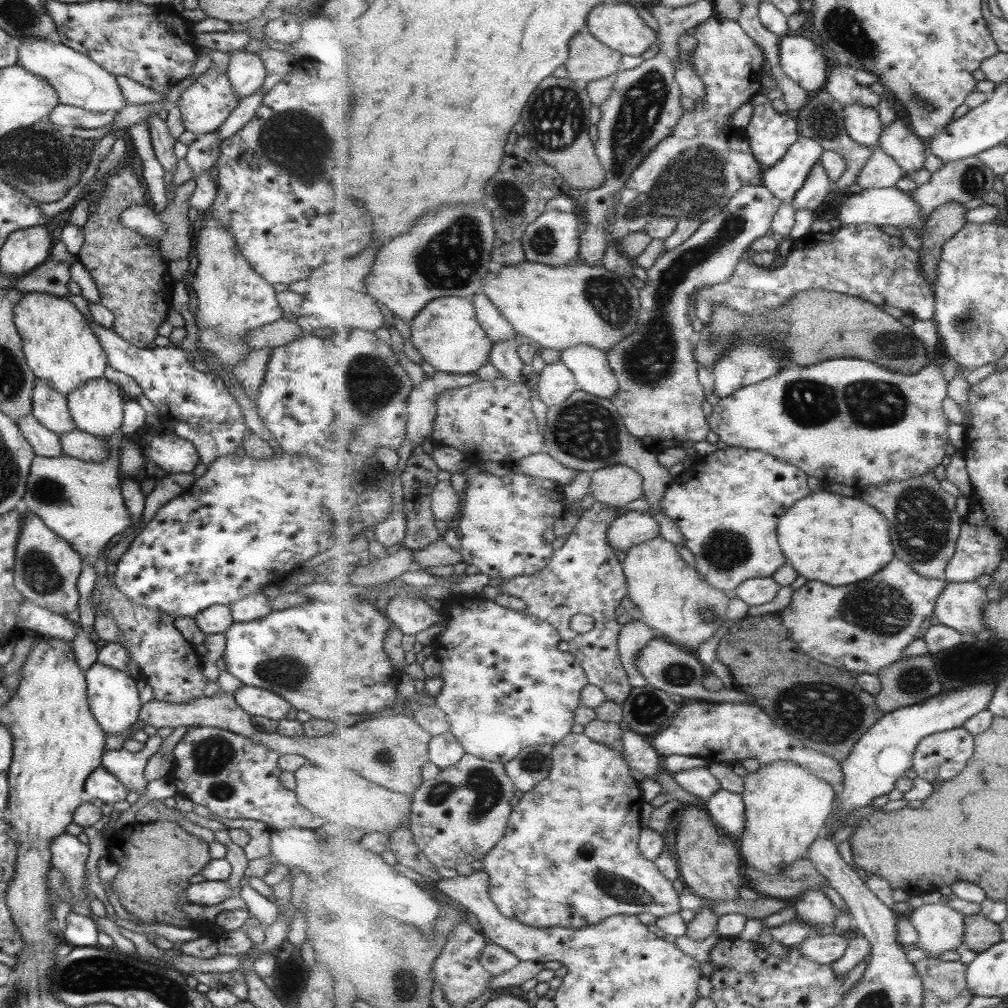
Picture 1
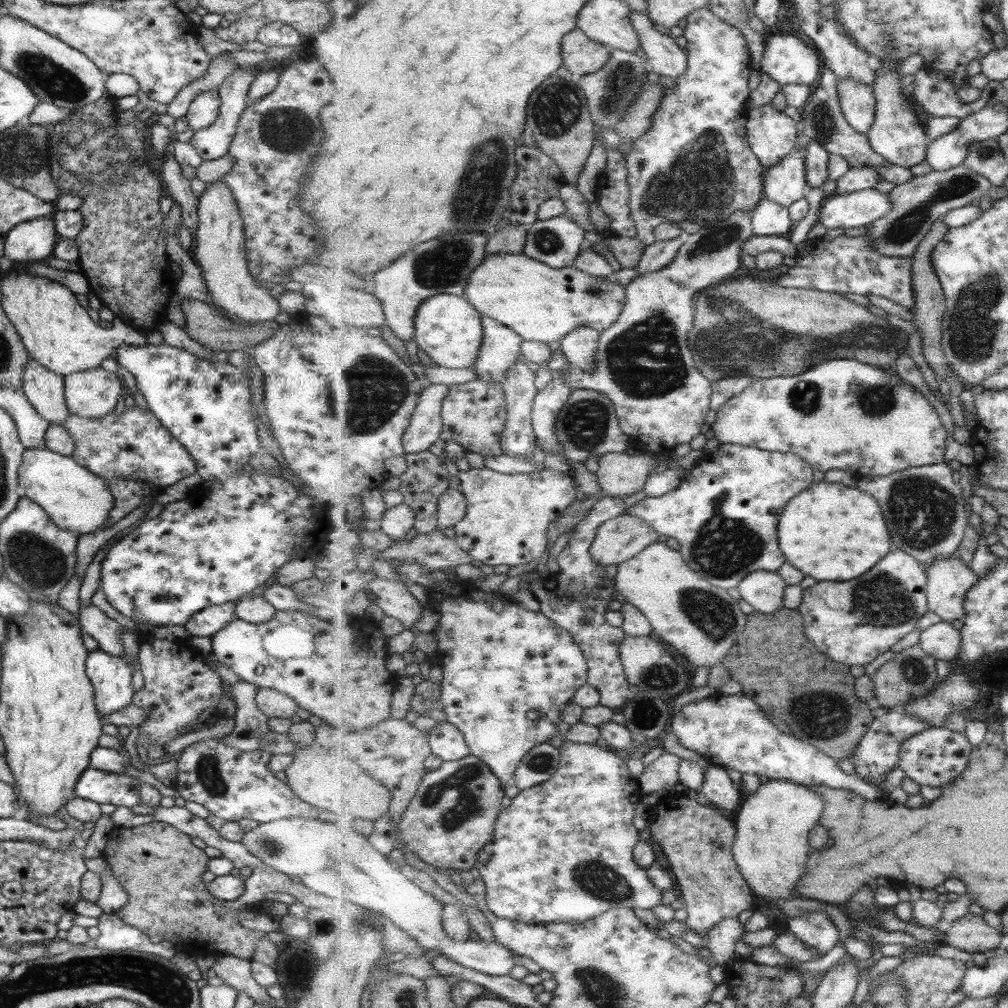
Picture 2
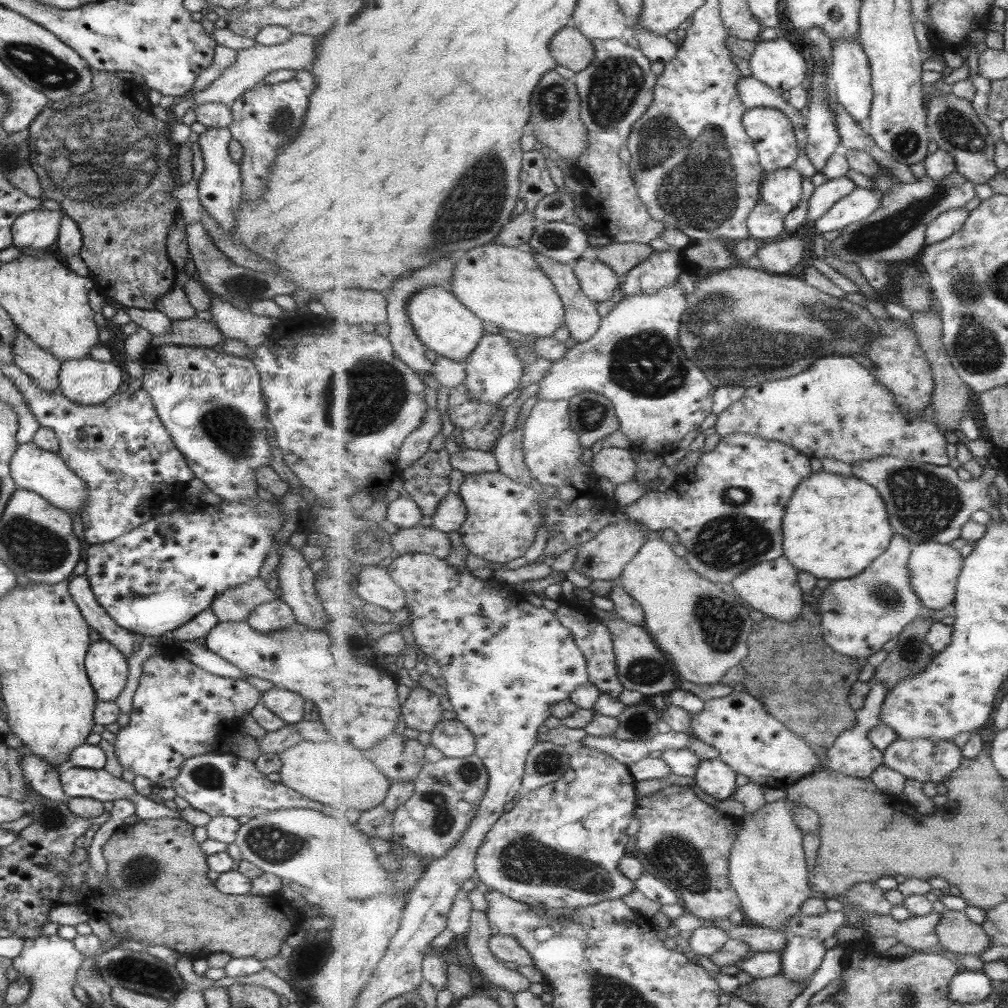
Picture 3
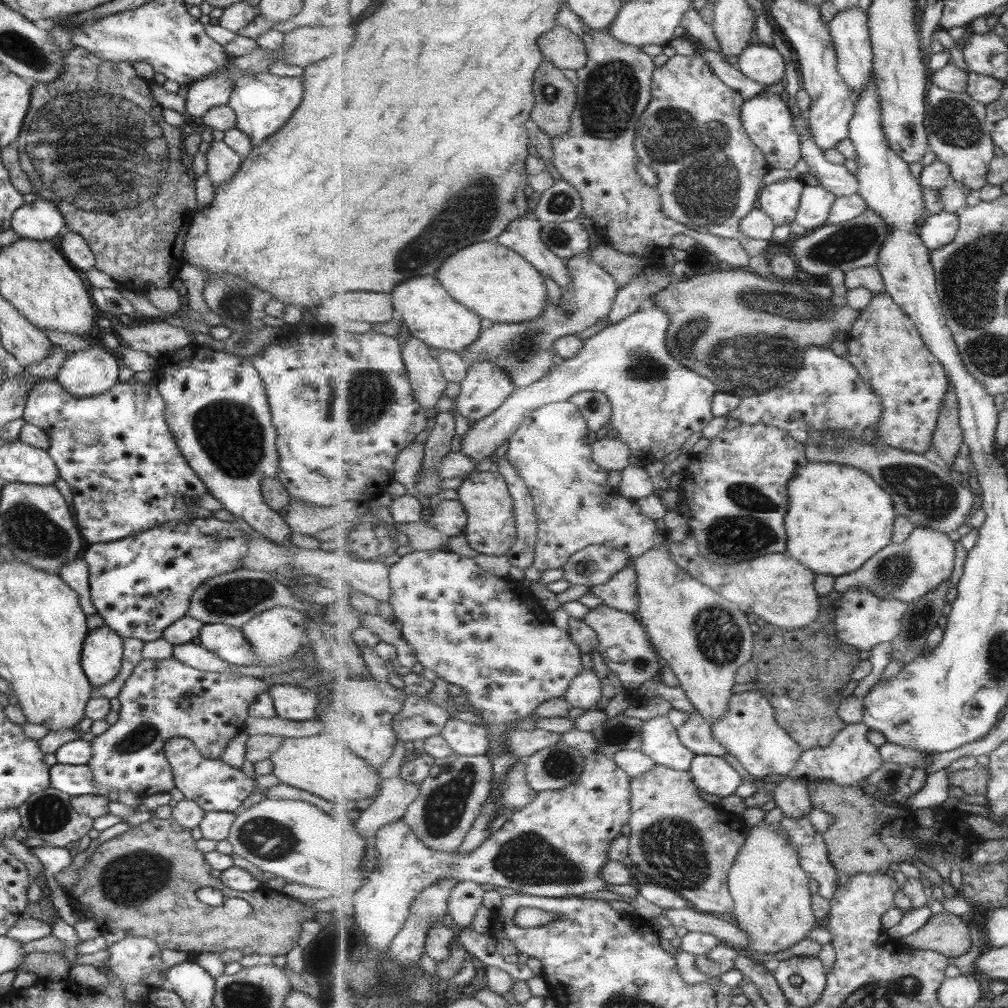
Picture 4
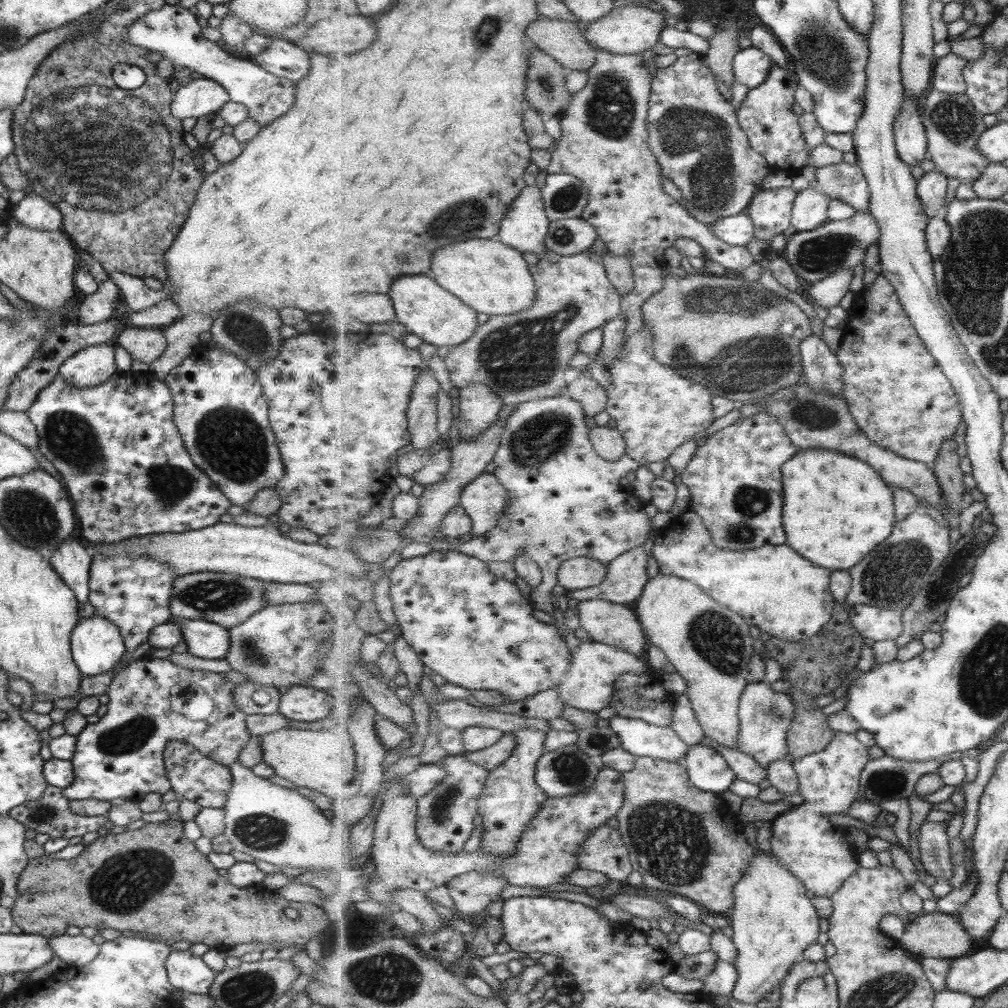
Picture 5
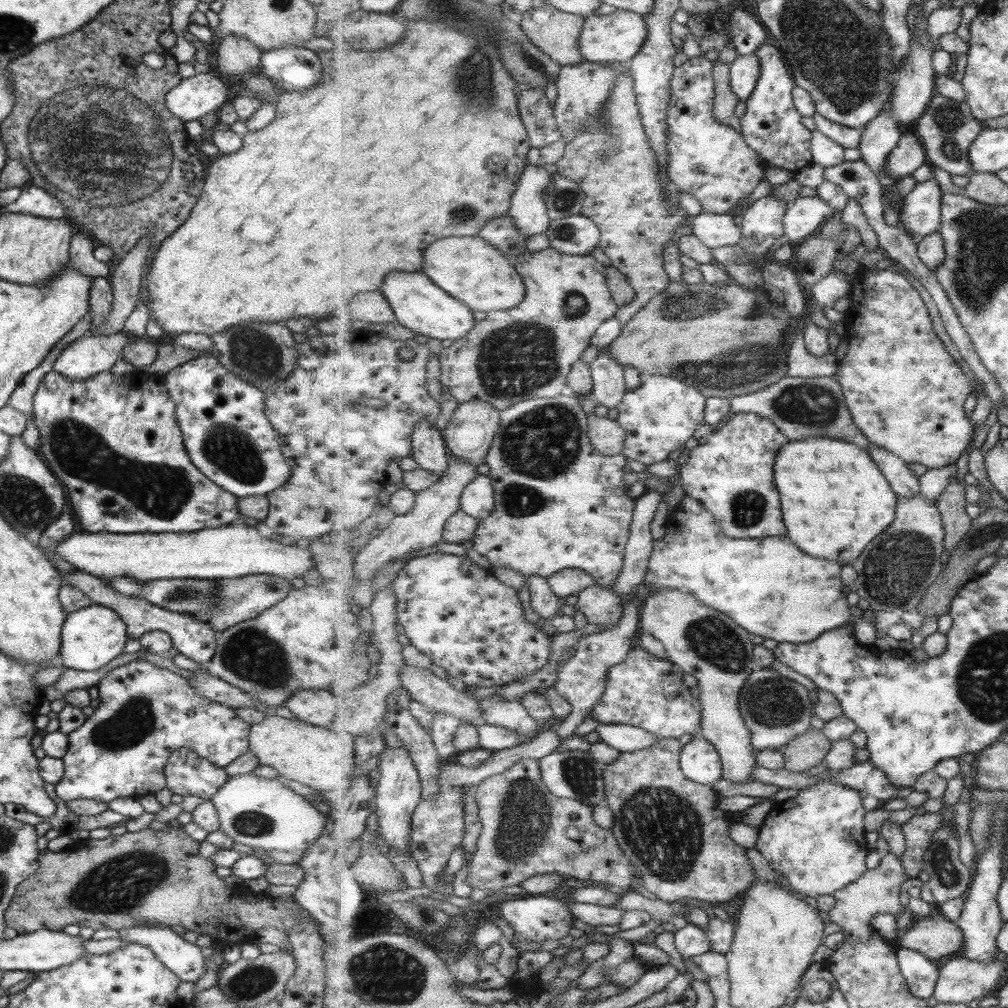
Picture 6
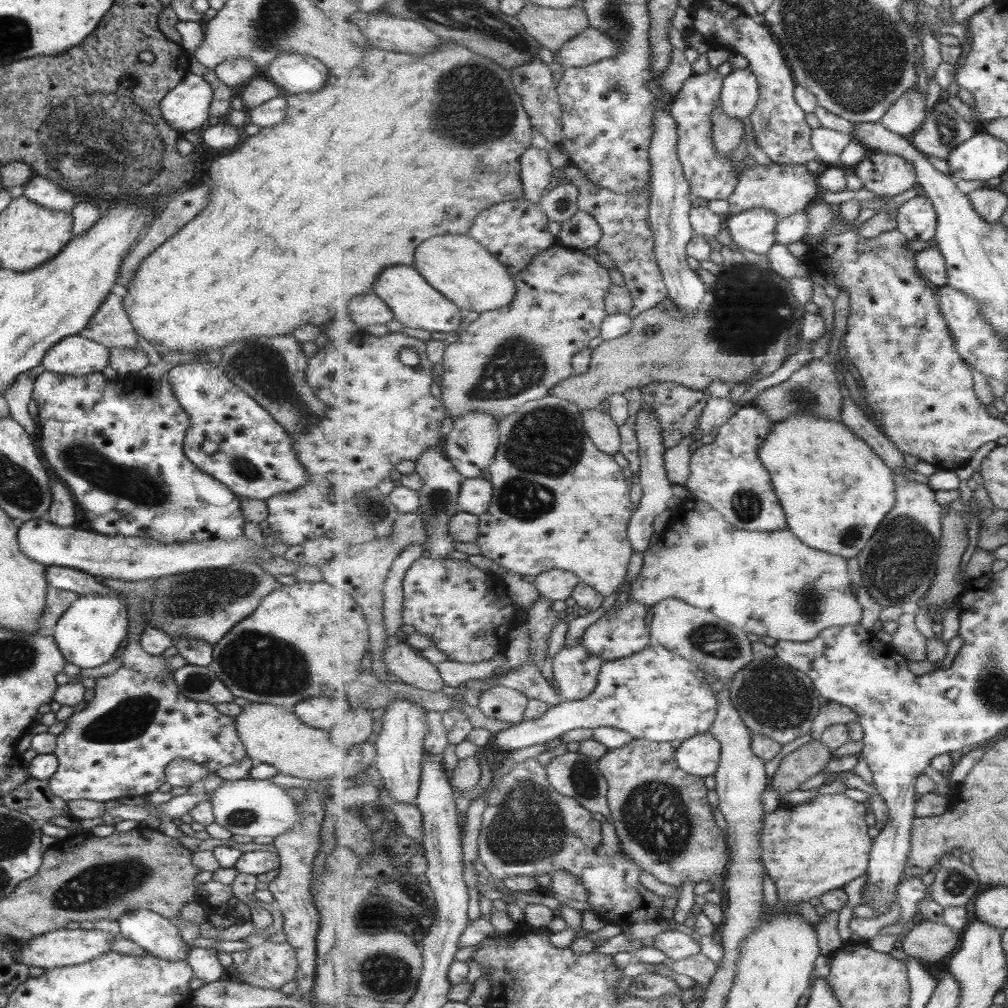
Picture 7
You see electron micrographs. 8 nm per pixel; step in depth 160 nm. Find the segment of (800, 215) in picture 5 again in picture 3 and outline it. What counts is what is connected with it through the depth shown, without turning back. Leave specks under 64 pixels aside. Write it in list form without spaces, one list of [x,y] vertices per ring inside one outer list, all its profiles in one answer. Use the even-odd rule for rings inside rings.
[[[847,177],[828,179],[822,185],[816,186],[808,202],[808,220],[812,220],[814,223],[821,220],[831,210],[831,207],[835,206],[836,202],[849,196],[851,191],[856,188],[855,182]]]

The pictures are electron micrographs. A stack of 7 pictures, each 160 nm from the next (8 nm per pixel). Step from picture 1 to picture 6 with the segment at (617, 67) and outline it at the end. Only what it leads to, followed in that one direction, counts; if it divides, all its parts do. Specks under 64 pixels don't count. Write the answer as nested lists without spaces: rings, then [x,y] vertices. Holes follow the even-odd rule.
[[[537,5],[525,14],[522,22],[522,30],[527,34],[527,37],[533,44],[547,53],[559,65],[565,67],[585,62],[581,55],[580,44],[585,24],[586,18],[579,16],[579,14],[565,13],[550,5]]]

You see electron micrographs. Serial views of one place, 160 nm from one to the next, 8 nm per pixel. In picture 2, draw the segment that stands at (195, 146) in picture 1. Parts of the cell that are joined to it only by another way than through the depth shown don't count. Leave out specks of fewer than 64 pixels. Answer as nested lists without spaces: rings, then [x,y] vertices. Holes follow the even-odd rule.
[[[239,68],[235,73],[225,78],[225,81],[217,87],[218,97],[220,98],[220,105],[218,108],[218,117],[207,128],[200,128],[194,131],[189,140],[189,144],[195,150],[197,155],[201,157],[202,161],[213,160],[223,157],[228,150],[229,144],[233,139],[233,135],[238,123],[238,116],[241,114],[243,107],[246,105],[247,87],[253,78],[255,78],[255,70],[248,68]]]

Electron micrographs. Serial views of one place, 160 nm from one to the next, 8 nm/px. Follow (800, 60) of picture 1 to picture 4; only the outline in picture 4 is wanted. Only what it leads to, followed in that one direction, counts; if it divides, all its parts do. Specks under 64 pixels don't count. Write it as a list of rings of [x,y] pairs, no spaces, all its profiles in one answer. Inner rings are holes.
[[[751,45],[738,59],[739,71],[765,86],[784,84],[785,57],[776,48],[764,45]]]

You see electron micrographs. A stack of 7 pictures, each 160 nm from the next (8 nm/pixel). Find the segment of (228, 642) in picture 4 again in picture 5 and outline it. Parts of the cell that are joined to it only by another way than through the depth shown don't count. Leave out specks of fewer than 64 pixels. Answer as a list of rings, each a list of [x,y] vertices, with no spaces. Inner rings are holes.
[[[171,617],[167,623],[173,623],[179,627],[186,652],[189,652],[191,656],[197,656],[203,660],[223,658],[229,641],[227,629],[211,622],[187,620],[187,618]]]

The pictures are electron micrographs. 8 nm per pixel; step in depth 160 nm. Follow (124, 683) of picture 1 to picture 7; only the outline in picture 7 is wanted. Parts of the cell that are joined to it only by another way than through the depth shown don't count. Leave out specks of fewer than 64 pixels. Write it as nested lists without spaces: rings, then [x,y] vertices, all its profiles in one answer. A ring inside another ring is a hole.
[[[84,594],[71,602],[57,620],[52,638],[67,663],[81,668],[105,664],[127,635],[126,606],[113,595]]]

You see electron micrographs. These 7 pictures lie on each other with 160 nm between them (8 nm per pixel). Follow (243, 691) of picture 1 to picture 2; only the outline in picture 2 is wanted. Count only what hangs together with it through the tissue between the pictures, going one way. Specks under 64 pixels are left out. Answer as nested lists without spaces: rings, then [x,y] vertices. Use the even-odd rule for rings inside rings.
[[[257,688],[254,700],[257,708],[268,718],[295,720],[301,716],[298,704],[276,690]]]

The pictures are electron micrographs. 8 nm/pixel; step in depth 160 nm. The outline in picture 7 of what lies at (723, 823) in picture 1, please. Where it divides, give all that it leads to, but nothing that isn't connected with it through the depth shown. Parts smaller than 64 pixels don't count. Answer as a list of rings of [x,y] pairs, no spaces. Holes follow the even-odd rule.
[[[711,731],[688,738],[677,748],[679,767],[701,778],[714,777],[722,760],[722,742]]]

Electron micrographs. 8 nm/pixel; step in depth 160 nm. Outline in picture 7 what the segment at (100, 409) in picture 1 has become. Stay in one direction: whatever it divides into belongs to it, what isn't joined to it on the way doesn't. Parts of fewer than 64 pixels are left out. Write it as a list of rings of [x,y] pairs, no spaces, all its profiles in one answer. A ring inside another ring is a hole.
[[[77,334],[66,336],[49,347],[40,364],[55,374],[84,375],[103,370],[107,359],[107,348]]]

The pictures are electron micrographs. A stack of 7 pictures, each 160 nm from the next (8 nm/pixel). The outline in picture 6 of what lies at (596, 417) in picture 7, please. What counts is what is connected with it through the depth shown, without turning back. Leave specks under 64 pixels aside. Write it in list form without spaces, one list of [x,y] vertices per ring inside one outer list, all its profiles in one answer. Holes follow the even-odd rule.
[[[588,415],[590,441],[604,455],[624,454],[626,449],[626,430],[616,419]]]

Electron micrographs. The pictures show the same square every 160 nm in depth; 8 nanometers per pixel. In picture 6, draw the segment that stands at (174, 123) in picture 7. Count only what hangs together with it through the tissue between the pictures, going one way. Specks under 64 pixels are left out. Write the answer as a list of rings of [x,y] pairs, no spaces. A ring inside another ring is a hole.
[[[213,71],[181,79],[165,93],[165,108],[179,120],[199,120],[226,102],[226,82]]]

